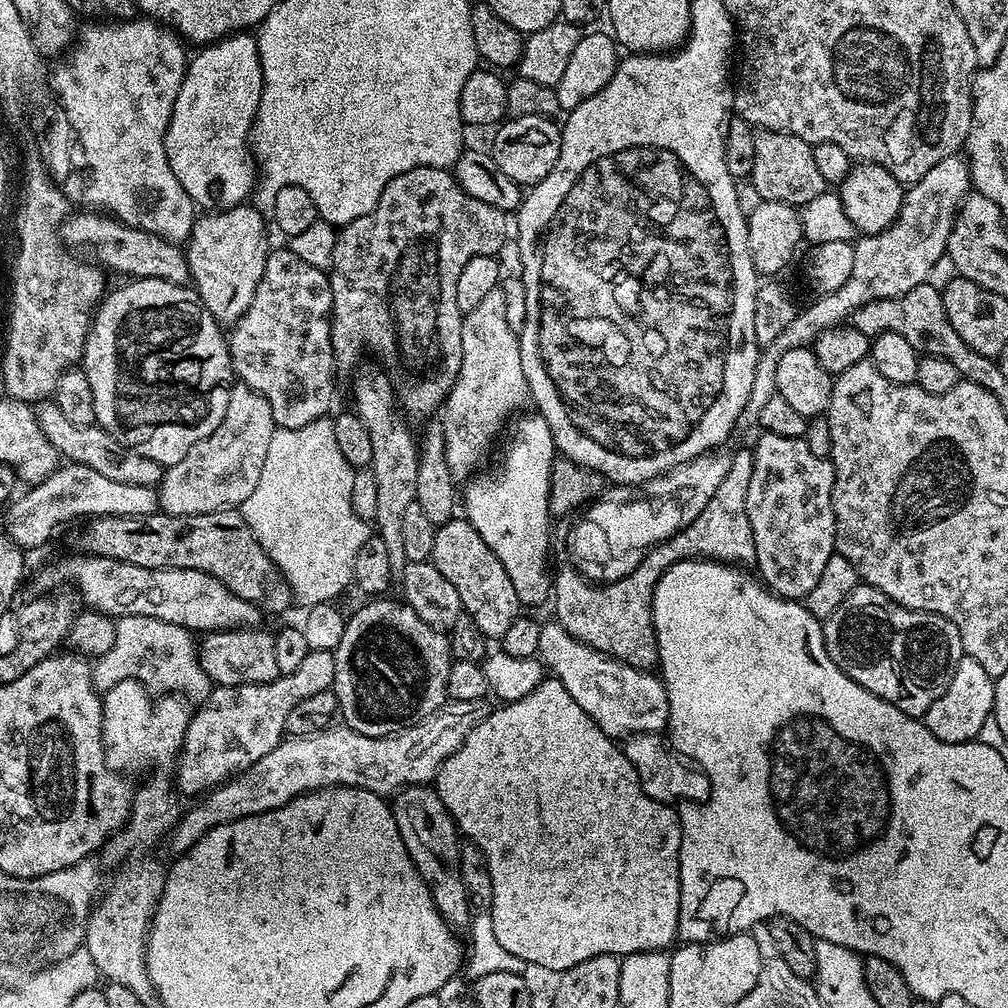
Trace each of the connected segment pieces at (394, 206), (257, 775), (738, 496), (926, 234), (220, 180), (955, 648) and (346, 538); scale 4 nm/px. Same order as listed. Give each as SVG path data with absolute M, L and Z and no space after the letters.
M415 168L398 174L387 181L378 198L378 206L370 210L370 214L362 214L354 222L343 225L336 233L334 252L328 281L332 287L332 349L336 355L337 369L352 368L360 356L364 344L368 348L376 349L383 367L392 378L392 389L396 392L399 407L409 417L431 417L431 412L439 413L448 398L448 392L456 382L456 375L460 373L462 362L462 313L458 310L458 278L462 275L462 266L470 262L475 256L496 256L504 248L504 239L510 236L510 220L502 210L494 206L486 206L486 202L478 202L478 198L470 198L462 186L458 186L455 175L447 168Z
M457 700L445 703L443 708L439 708L433 716L427 716L424 720L419 720L417 724L411 724L408 728L403 728L400 732L393 732L390 736L367 736L366 734L358 734L352 728L347 726L337 726L335 728L327 728L326 730L318 730L318 734L298 734L297 736L285 735L278 746L274 746L274 750L270 750L270 754L266 754L266 758L262 758L258 762L254 762L250 767L243 771L237 778L229 779L227 782L211 789L203 798L197 799L192 809L185 811L180 819L176 821L176 827L170 833L170 841L172 840L173 853L179 854L187 852L189 848L193 848L205 834L214 826L222 826L226 822L234 822L243 816L253 816L254 814L262 814L274 810L278 806L286 806L294 798L304 795L306 792L314 792L317 788L331 788L333 786L343 786L345 788L361 788L362 790L370 790L376 792L385 798L391 797L400 791L401 788L407 788L410 784L427 784L431 785L436 779L436 774L440 767L446 762L446 758L450 758L464 744L464 739L470 734L470 730L475 728L486 715L486 706L484 700L471 700L470 702L458 702Z
M733 451L730 470L726 478L722 478L722 486L714 490L714 498L706 502L706 510L702 510L702 514L698 514L698 518L694 518L694 522L690 522L681 532L676 532L669 540L650 549L639 566L621 580L593 582L571 563L565 562L556 572L555 619L572 637L586 646L606 652L635 668L651 669L657 663L652 595L664 571L680 560L697 558L719 560L733 566L755 565L754 534L746 514L750 474L754 474L751 451Z
M960 154L950 158L942 158L942 162L938 162L938 166L933 166L927 174L922 174L919 182L911 185L905 191L898 218L890 227L873 236L861 235L855 241L854 267L850 270L850 278L846 278L846 282L842 282L842 286L838 286L838 290L823 293L819 298L816 298L820 300L814 301L809 308L801 307L797 311L794 322L790 322L790 326L786 326L786 330L782 330L782 334L778 334L775 344L761 351L760 361L756 364L756 377L754 378L752 393L748 399L748 407L744 409L743 419L745 421L755 421L762 410L762 402L766 402L766 398L774 395L778 358L787 348L802 348L811 345L812 341L818 338L818 334L822 334L828 328L836 327L837 324L845 323L855 308L866 306L866 302L906 294L906 290L914 290L914 286L925 283L931 277L928 275L935 270L936 263L940 259L942 261L945 259L950 230L954 226L956 215L960 212L961 204L970 195L971 188L972 175L968 172L967 159Z
M233 34L225 39L217 40L207 46L201 47L197 56L193 55L188 61L188 69L184 71L182 86L178 90L178 98L174 98L174 110L170 118L170 126L166 130L166 158L170 162L170 170L174 170L174 178L182 182L182 190L190 194L192 203L200 210L212 212L224 212L227 208L235 208L236 205L245 203L254 192L254 185L258 180L258 168L250 159L250 137L253 135L252 124L258 114L258 102L262 100L262 60L258 54L255 35Z
M863 582L850 590L846 602L842 602L842 606L823 621L822 627L824 645L830 658L850 679L870 690L870 694L917 718L923 718L926 710L934 706L934 701L946 694L946 686L950 686L950 678L954 678L954 670L958 670L958 662L965 656L962 638L954 622L933 612L910 610L882 594L882 590Z
M331 419L315 420L297 428L276 429L270 438L270 451L258 477L258 486L254 486L250 498L246 498L238 511L290 586L293 601L297 605L304 604L305 609L335 601L335 596L342 595L348 584L350 588L353 583L354 558L370 535L369 521L354 514L353 494L354 469L342 458L342 450L338 450Z

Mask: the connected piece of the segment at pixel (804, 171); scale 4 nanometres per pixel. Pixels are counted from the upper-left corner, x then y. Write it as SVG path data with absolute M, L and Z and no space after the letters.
M762 128L754 134L754 170L750 182L758 190L761 200L802 206L826 191L826 183L812 153L813 145L788 132L772 132Z

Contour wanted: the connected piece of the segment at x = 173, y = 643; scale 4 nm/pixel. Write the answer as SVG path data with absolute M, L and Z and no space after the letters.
M145 616L119 617L116 620L114 646L110 646L106 655L99 657L92 664L92 683L96 685L97 689L107 690L110 686L114 686L123 680L136 680L156 694L187 696L189 701L192 702L207 700L210 691L208 675L200 665L197 637L182 626L174 626L162 622L158 618L146 618Z

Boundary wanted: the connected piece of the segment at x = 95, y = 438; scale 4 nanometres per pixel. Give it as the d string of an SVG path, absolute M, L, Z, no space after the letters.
M54 402L41 403L35 413L44 433L65 461L90 466L90 470L98 470L98 474L103 474L105 478L111 478L113 482L130 482L130 486L156 488L165 474L165 465L154 462L154 458L138 454L133 448L127 448L125 444L118 442L118 438L95 423L90 426L74 426L66 418L62 418L62 410L58 410Z

